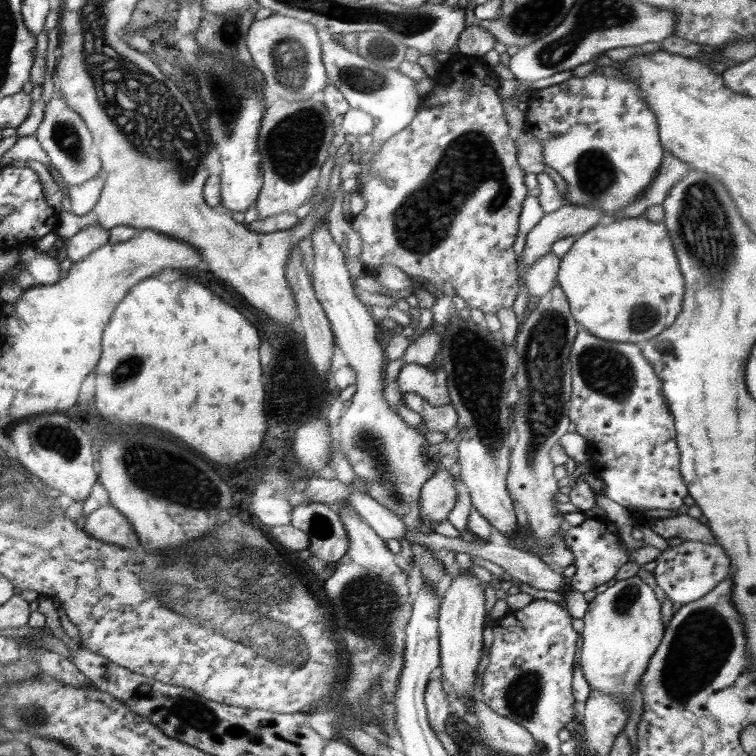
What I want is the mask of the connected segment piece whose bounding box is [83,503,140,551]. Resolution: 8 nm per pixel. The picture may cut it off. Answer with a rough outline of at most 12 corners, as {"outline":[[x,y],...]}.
{"outline":[[111,504],[86,517],[83,528],[96,540],[140,546],[125,516]]}

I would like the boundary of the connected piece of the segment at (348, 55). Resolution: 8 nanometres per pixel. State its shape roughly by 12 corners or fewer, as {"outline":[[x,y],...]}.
{"outline":[[331,39],[321,43],[332,83],[374,117],[369,161],[418,113],[417,82]]}

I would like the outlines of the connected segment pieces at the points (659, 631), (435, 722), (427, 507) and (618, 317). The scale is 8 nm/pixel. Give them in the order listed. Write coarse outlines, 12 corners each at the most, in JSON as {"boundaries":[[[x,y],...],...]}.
{"boundaries":[[[638,575],[609,583],[582,620],[582,675],[633,700],[662,641]],[[440,679],[426,685],[425,705],[434,734],[446,733],[450,703]],[[440,468],[420,491],[420,526],[446,520],[458,496],[455,478]],[[597,224],[557,284],[592,336],[641,345],[682,311],[664,224]]]}

